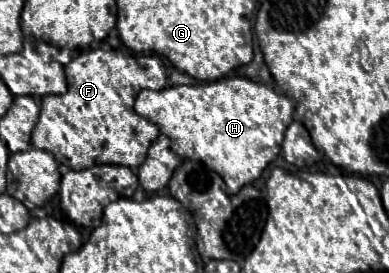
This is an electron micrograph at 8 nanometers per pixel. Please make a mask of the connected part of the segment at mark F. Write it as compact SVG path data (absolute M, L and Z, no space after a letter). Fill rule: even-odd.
M88 49L76 55L66 67L68 93L46 95L42 113L32 131L32 145L56 157L70 169L86 169L100 163L138 167L152 141L160 135L158 127L134 111L134 99L142 89L164 89L166 69L158 55L122 55L116 51Z

